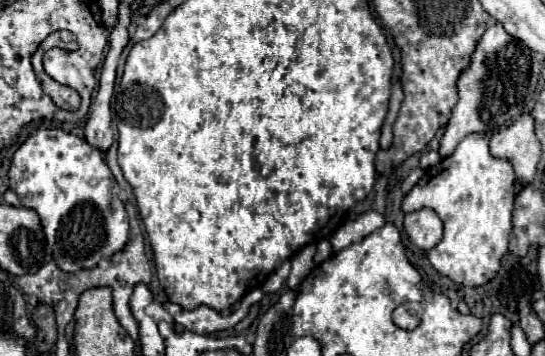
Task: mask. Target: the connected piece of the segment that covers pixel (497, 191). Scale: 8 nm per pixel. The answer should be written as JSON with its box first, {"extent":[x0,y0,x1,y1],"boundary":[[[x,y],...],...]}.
{"extent":[401,134,513,288],"boundary":[[[469,134],[449,158],[437,168],[427,170],[415,188],[405,194],[401,210],[407,214],[417,208],[431,208],[439,214],[443,222],[443,238],[427,252],[429,264],[455,284],[473,288],[491,282],[501,270],[501,260],[507,254],[511,236],[513,200],[513,164],[489,154],[487,134]]]}

